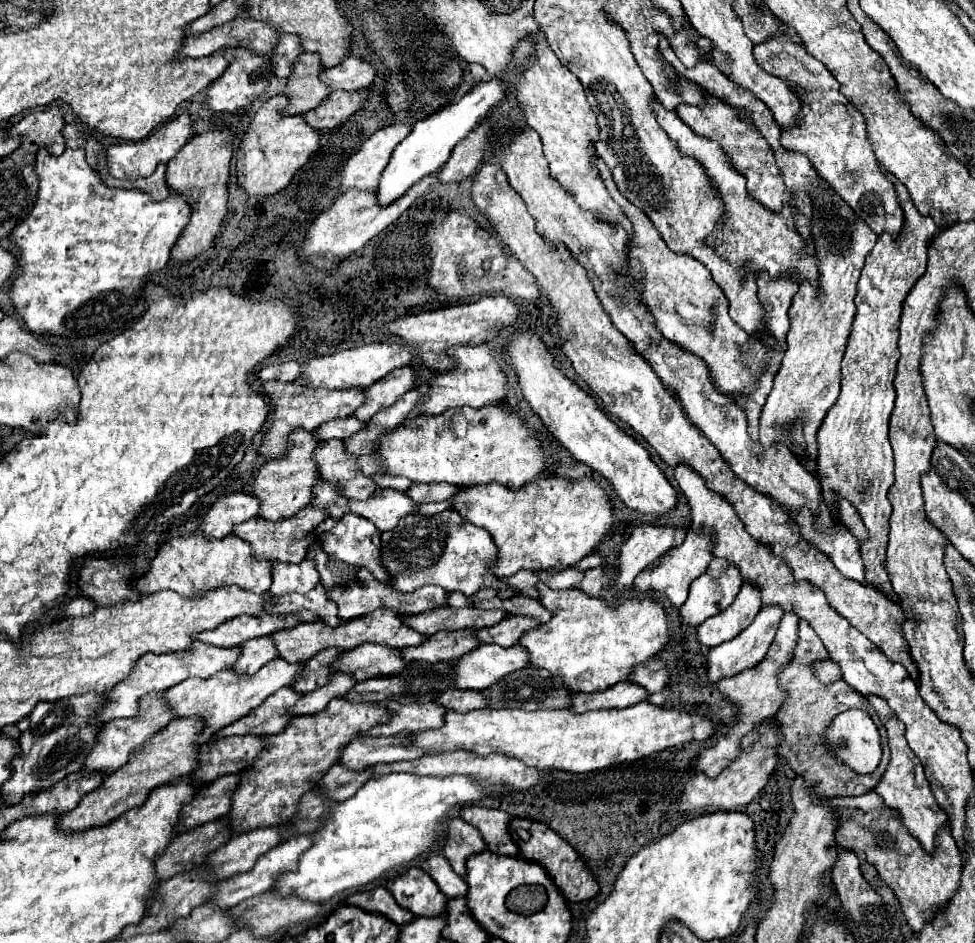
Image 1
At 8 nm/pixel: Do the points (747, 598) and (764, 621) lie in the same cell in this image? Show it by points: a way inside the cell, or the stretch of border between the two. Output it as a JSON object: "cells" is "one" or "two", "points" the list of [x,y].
{"cells":"two","points":[[708,649],[719,646],[723,642],[733,640],[736,635],[739,635],[748,625],[753,623],[755,616],[762,610],[762,607]]}

